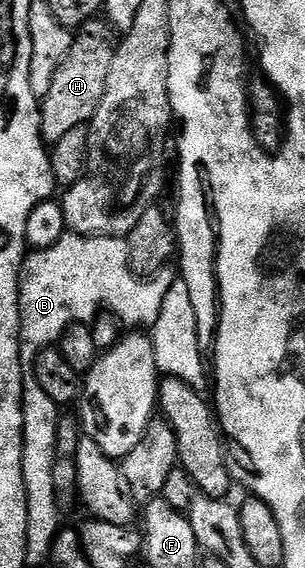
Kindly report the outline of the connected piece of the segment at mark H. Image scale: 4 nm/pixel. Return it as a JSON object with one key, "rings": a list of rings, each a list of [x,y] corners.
{"rings":[[[93,20],[79,27],[72,39],[72,47],[54,72],[50,92],[39,103],[40,136],[45,143],[55,144],[70,132],[70,128],[78,128],[91,123],[96,115],[98,104],[102,104],[102,96],[106,92],[106,76],[110,76],[110,64],[114,53],[114,42],[108,39],[110,30],[103,21]]]}

